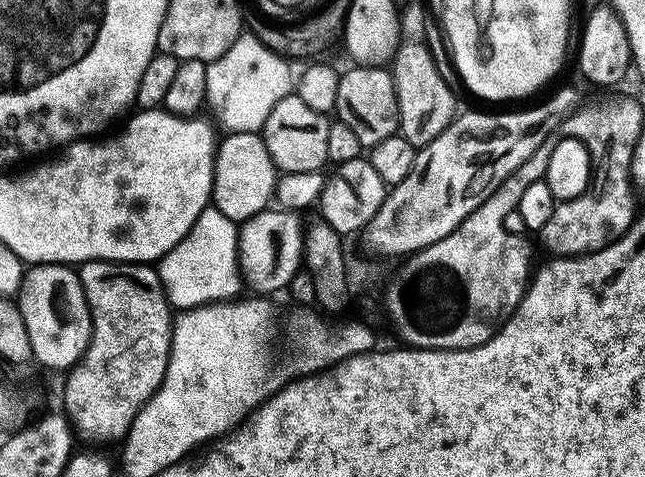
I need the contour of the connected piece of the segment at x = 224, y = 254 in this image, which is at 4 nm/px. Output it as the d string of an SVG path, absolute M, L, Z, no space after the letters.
M214 206L204 208L191 230L160 258L156 269L173 309L188 311L189 308L204 304L225 303L235 299L244 286L239 270L237 223L226 218Z

